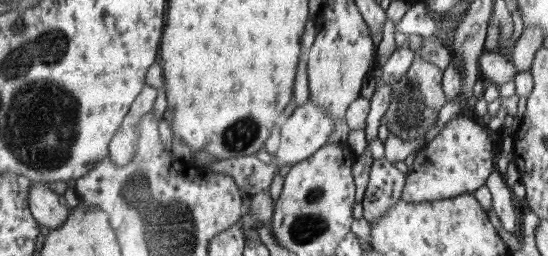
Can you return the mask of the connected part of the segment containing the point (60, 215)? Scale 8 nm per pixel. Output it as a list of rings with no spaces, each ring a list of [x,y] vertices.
[[[33,181],[29,203],[33,218],[49,230],[57,230],[68,221],[69,210],[65,204],[65,196],[58,194],[45,181]]]

